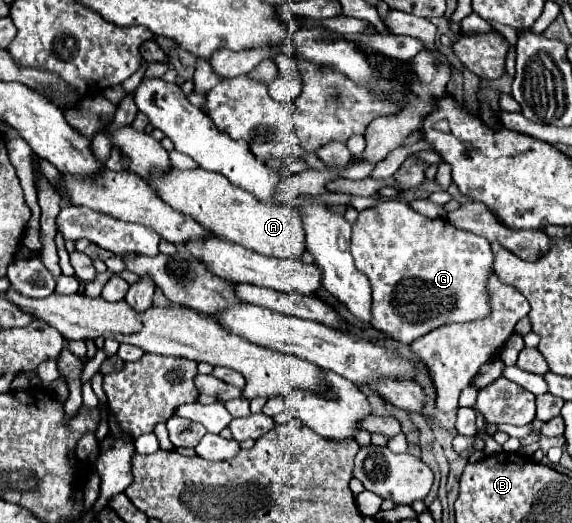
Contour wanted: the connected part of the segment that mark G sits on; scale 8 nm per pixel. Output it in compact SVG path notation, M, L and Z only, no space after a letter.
M382 199L376 207L364 209L352 225L352 257L356 267L368 275L372 285L372 327L386 331L394 341L410 345L414 339L450 323L472 323L492 313L486 283L494 273L490 241L470 231L456 229L446 219L428 219L408 203Z

